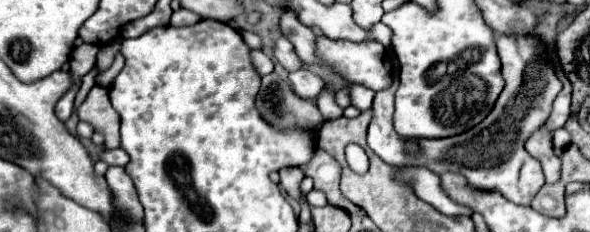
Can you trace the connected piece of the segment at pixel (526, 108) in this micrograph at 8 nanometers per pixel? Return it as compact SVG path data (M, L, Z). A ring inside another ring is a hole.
M496 35L498 55L502 59L502 73L506 87L500 93L496 107L490 115L466 133L444 137L444 139L416 139L416 153L406 153L406 141L394 131L394 93L398 89L398 75L394 73L394 83L390 89L382 89L374 97L370 139L368 147L388 165L422 165L430 167L434 173L460 173L466 177L470 187L482 191L498 191L508 201L518 205L530 205L534 195L544 185L544 173L538 159L534 159L526 149L526 139L538 131L552 113L552 103L562 91L562 81L556 77L554 59L548 47L534 35Z

